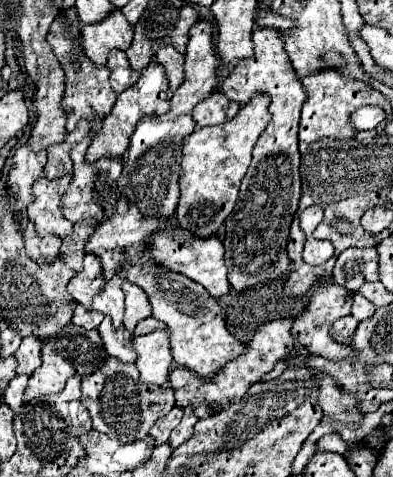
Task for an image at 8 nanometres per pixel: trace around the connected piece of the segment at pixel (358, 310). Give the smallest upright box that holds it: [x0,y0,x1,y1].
[352,297,376,321]

